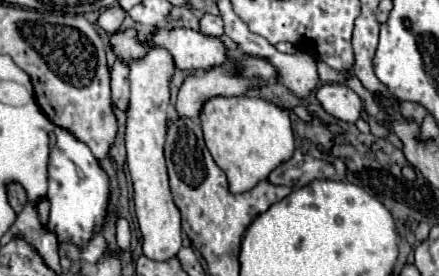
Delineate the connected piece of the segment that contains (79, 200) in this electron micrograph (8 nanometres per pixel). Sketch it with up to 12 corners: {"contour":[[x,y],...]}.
{"contour":[[56,128],[48,228],[84,246],[106,214],[108,176]]}

